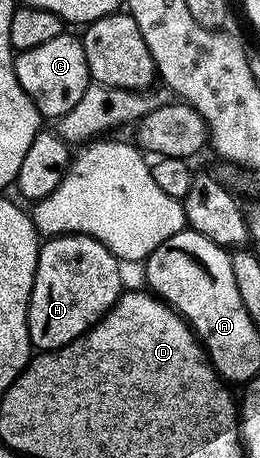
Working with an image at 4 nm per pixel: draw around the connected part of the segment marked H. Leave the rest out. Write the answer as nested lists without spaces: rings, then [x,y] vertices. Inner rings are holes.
[[[86,234],[49,237],[40,248],[38,268],[34,272],[34,284],[28,301],[29,343],[40,352],[56,350],[59,346],[70,344],[75,338],[81,338],[91,326],[102,321],[125,289],[120,268],[122,262],[104,244]]]

